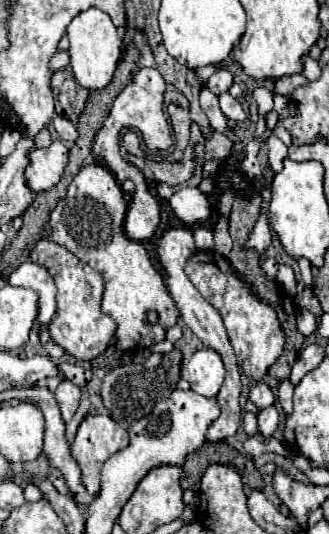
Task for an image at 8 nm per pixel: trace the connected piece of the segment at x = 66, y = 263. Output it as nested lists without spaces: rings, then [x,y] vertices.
[[[44,238],[40,240],[34,250],[30,252],[30,258],[42,266],[48,268],[52,274],[56,286],[58,286],[58,312],[48,324],[48,332],[52,340],[64,348],[66,354],[74,356],[76,360],[94,360],[100,354],[106,352],[110,342],[114,340],[116,334],[116,322],[112,316],[104,314],[100,304],[102,304],[102,292],[104,292],[104,280],[102,274],[90,268],[88,264],[80,262],[72,252],[68,252],[64,246]]]

